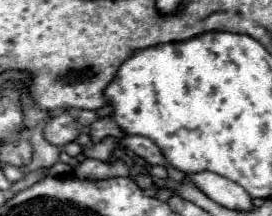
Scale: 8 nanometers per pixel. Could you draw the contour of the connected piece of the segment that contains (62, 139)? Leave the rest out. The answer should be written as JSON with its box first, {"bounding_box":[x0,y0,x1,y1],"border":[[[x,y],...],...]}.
{"bounding_box":[43,115,79,147],"border":[[[59,115],[59,117],[51,117],[43,129],[43,135],[45,139],[55,145],[55,147],[63,147],[71,141],[77,139],[79,135],[79,129],[77,129],[77,123],[71,115]]]}

